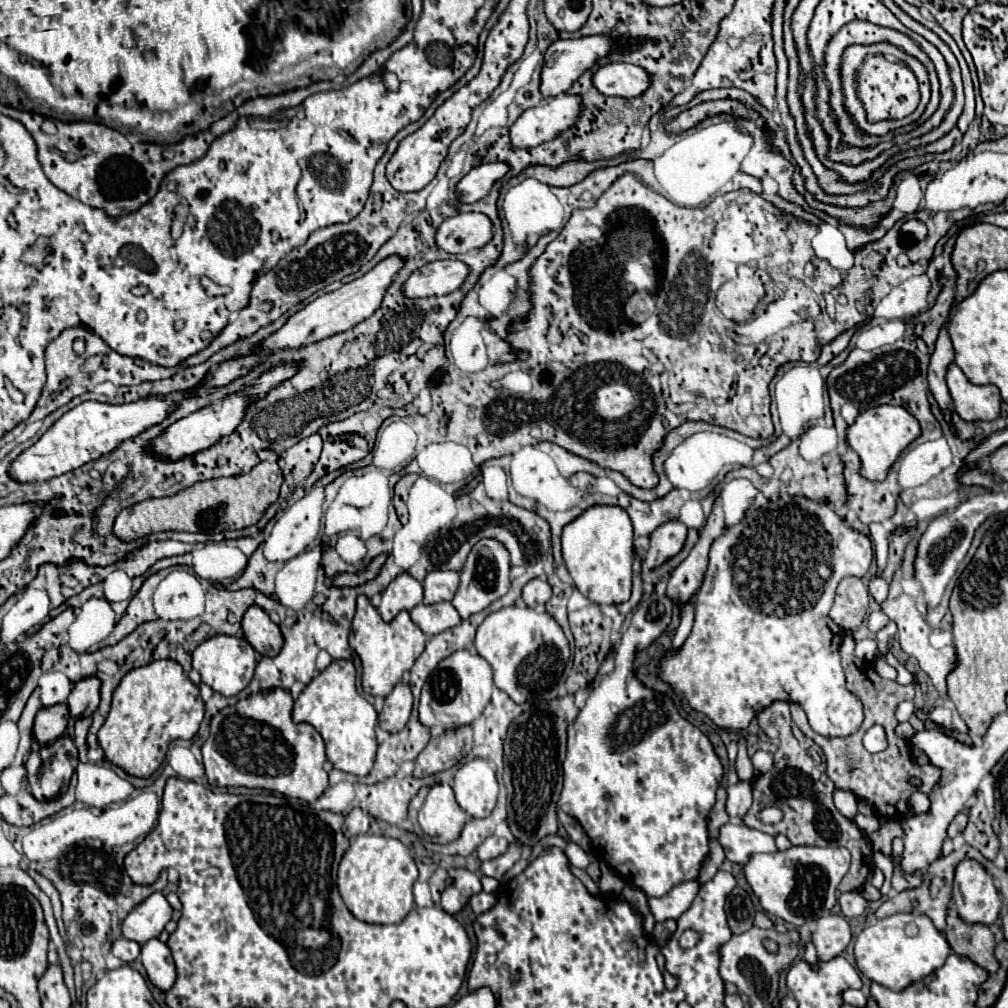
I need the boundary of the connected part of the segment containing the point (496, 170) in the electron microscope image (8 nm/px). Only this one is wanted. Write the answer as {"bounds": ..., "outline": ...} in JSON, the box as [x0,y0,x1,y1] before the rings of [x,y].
{"bounds":[457,161,509,203],"outline":[[[499,161],[473,167],[457,185],[457,193],[459,193],[461,203],[475,203],[475,201],[487,197],[493,183],[503,179],[507,171],[509,171],[509,165],[499,163]]]}

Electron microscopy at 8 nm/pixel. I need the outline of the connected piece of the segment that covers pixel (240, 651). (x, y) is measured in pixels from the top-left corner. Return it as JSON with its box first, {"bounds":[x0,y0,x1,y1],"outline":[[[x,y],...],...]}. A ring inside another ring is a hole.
{"bounds":[193,635,257,697],"outline":[[[215,635],[207,641],[203,641],[195,651],[193,651],[193,669],[199,671],[201,681],[207,683],[213,691],[231,697],[243,691],[249,681],[253,679],[253,671],[257,665],[257,655],[253,647],[239,637],[229,637],[229,635]]]}

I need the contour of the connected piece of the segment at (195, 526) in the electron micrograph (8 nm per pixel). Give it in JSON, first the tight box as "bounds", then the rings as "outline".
{"bounds":[113,461,283,541],"outline":[[[263,461],[249,473],[237,477],[219,477],[195,483],[173,497],[147,499],[123,509],[113,525],[113,533],[121,541],[135,541],[157,531],[189,531],[189,533],[221,533],[223,529],[245,529],[255,525],[267,507],[277,501],[283,475],[277,463]]]}

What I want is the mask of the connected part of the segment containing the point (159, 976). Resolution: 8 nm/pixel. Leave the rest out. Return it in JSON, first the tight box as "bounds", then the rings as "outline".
{"bounds":[141,939,177,991],"outline":[[[151,939],[141,947],[141,963],[147,971],[149,981],[161,989],[161,991],[169,991],[177,979],[175,973],[175,963],[171,957],[171,951],[165,943],[161,943],[159,939]]]}

